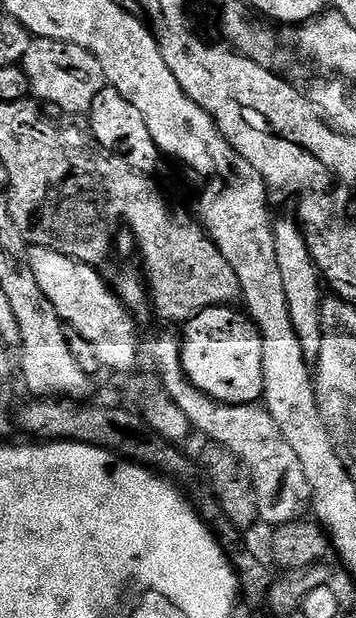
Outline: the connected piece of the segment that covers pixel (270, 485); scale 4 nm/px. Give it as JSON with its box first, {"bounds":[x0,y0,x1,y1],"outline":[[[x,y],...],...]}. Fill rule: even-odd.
{"bounds":[160,340,312,526],"outline":[[[164,340],[160,344],[160,380],[163,391],[167,392],[168,397],[187,414],[188,421],[191,422],[193,429],[208,439],[213,445],[230,450],[246,466],[246,470],[252,479],[252,485],[256,491],[256,501],[258,502],[258,514],[263,523],[269,526],[277,526],[292,523],[301,519],[302,514],[307,513],[310,508],[312,491],[306,482],[306,474],[302,471],[302,466],[298,463],[290,442],[286,442],[286,437],[282,430],[278,430],[278,422],[268,412],[267,407],[259,403],[254,404],[223,404],[206,394],[202,394],[186,378],[186,374],[180,365],[180,349],[177,341]]]}

